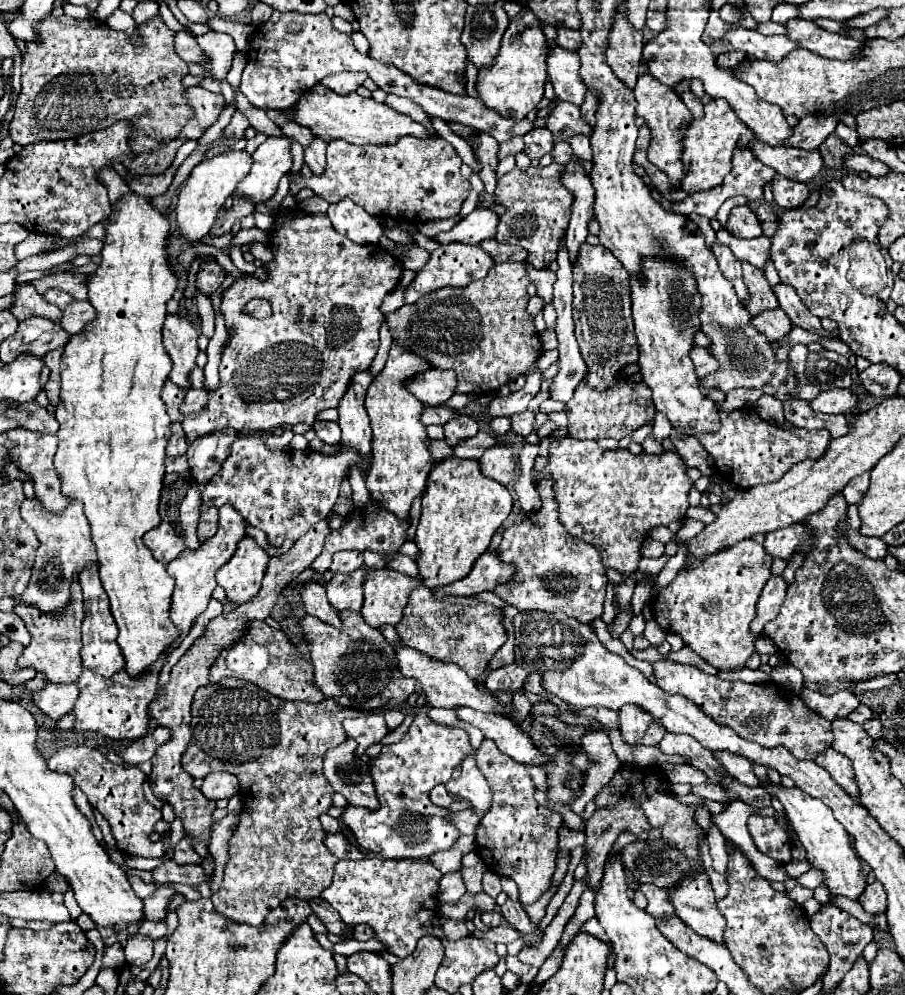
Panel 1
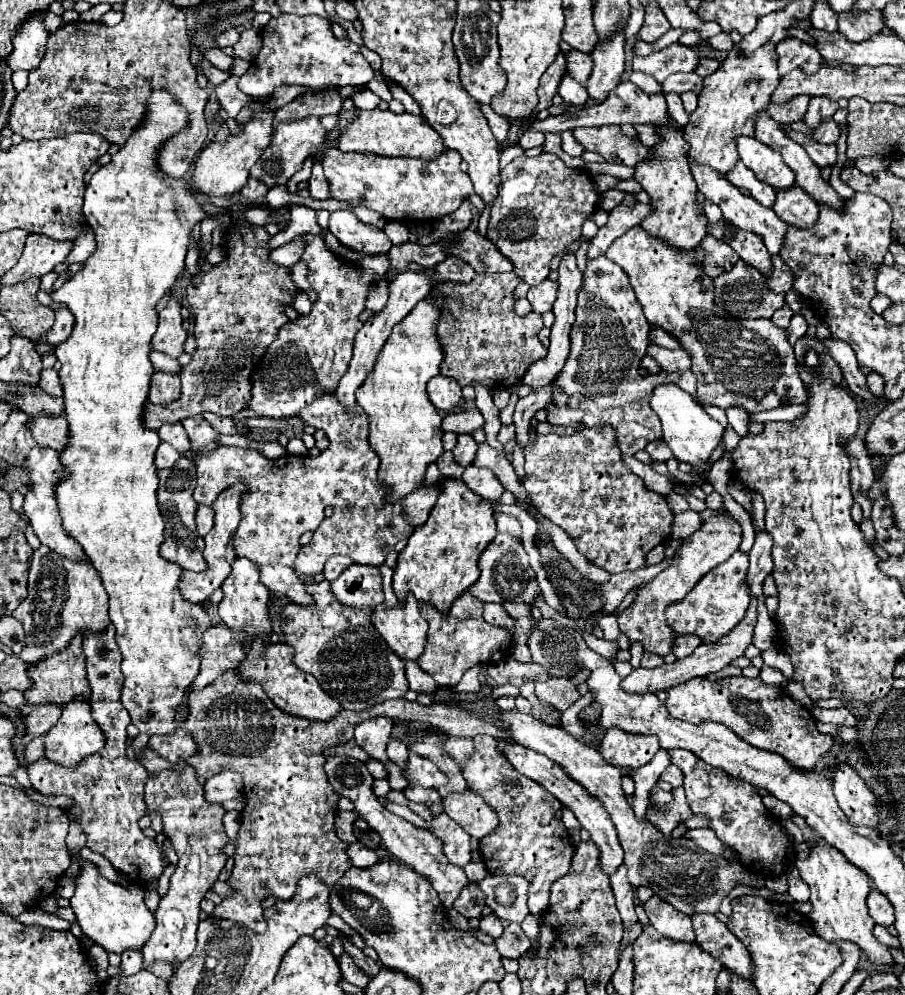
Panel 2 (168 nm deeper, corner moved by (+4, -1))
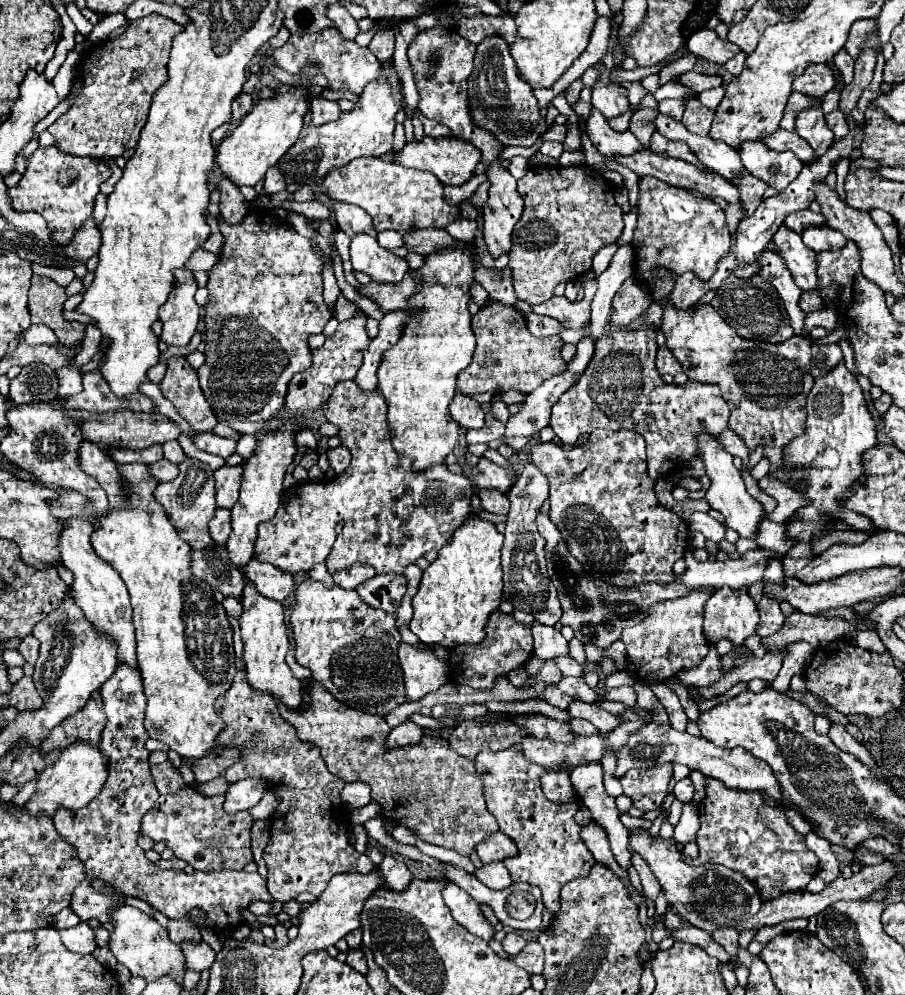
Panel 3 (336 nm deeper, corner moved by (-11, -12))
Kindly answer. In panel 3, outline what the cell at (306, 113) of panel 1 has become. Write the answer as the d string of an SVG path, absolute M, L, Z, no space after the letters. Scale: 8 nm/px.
M424 138L422 142L406 144L394 156L394 162L406 168L432 172L446 186L462 186L476 174L476 166L480 164L480 150L476 150L476 146L470 142L462 142L460 138Z

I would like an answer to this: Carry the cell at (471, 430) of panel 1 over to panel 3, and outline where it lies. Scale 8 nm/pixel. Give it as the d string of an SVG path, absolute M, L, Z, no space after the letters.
M480 458L478 466L472 468L472 482L478 490L500 490L504 494L512 486L510 474L486 458Z

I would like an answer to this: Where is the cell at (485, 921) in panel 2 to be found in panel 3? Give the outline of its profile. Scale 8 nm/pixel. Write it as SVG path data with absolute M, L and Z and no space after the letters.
M508 932L506 938L502 940L502 946L504 946L504 950L506 950L510 956L516 956L516 954L520 954L520 950L526 946L526 940L524 940L520 934L516 934L516 932Z

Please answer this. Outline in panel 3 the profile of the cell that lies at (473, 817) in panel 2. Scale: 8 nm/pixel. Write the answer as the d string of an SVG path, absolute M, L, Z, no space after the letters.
M496 832L476 848L476 854L482 860L482 864L490 864L490 862L502 862L504 858L516 856L518 848L506 834Z

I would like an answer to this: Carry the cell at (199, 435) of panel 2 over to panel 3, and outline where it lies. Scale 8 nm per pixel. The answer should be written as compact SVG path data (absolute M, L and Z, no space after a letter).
M168 358L168 370L160 382L160 390L196 432L210 432L218 424L218 418L212 414L212 408L198 386L196 370L186 362L186 358Z

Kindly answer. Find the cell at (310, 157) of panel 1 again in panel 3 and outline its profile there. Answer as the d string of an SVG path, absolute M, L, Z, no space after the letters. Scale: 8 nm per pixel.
M332 200L332 206L334 206L338 228L346 232L350 238L356 234L376 234L372 226L372 218L362 208L356 208L344 202L334 202L334 200Z

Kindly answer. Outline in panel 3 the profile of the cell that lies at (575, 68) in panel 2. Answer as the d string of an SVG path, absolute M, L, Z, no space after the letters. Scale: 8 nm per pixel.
M598 82L592 88L592 106L596 110L600 110L608 120L616 118L616 116L628 112L628 108L630 108L628 92L626 92L626 88L618 86L614 82L608 84L608 86Z

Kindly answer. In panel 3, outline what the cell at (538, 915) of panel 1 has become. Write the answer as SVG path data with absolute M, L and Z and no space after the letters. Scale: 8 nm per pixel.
M528 942L526 948L514 956L514 962L518 966L524 966L530 974L542 974L544 968L544 950L538 942Z

